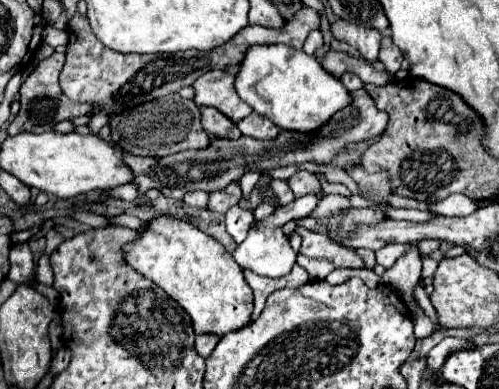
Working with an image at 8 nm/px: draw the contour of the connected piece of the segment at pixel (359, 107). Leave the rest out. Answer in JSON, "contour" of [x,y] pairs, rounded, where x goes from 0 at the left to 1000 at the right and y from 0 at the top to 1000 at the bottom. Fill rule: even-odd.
{"contour":[[[723,226],[703,237],[703,267],[679,283],[655,319],[647,319],[631,339],[583,339],[563,334],[551,360],[511,360],[499,350],[483,350],[475,360],[463,355],[427,355],[423,370],[407,386],[367,386],[359,396],[343,396],[331,406],[283,406],[283,401],[251,401],[251,422],[271,447],[271,473],[283,494],[299,483],[319,483],[331,504],[363,514],[383,488],[411,488],[411,494],[443,494],[455,473],[483,463],[491,442],[523,442],[523,437],[551,437],[587,422],[611,416],[663,416],[683,380],[703,365],[723,365],[752,355],[772,339],[780,298],[764,288],[747,252]]]}

